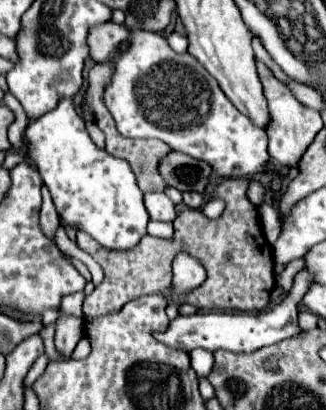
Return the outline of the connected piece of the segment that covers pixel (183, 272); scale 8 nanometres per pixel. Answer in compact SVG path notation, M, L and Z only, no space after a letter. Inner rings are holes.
M180 253L174 259L174 281L172 281L172 293L188 293L196 285L204 281L206 273L204 267L198 263L198 259Z

